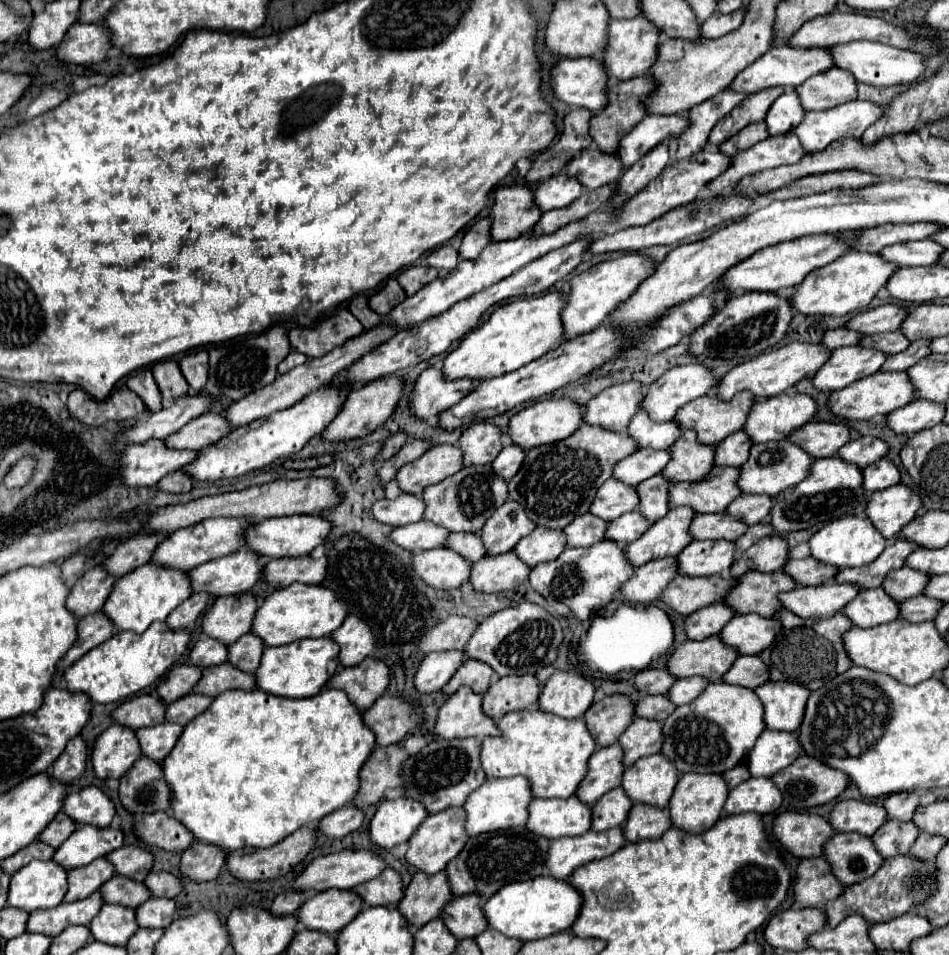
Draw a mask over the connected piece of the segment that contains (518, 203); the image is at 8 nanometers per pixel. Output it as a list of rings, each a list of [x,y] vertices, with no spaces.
[[[498,186],[494,190],[494,204],[490,208],[492,242],[518,238],[518,234],[536,226],[542,212],[534,206],[532,194],[528,186]]]

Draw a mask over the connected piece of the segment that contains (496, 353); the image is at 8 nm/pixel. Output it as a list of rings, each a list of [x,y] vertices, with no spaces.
[[[562,290],[548,292],[538,298],[524,298],[510,304],[504,304],[492,312],[492,316],[470,334],[462,338],[458,348],[454,348],[444,358],[444,374],[452,380],[456,378],[496,378],[506,372],[518,370],[528,362],[542,358],[544,354],[558,348],[564,342],[564,326],[560,314],[566,306],[566,294]]]

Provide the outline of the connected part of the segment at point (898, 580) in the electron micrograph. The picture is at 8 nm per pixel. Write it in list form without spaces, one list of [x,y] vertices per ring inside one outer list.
[[[904,566],[900,570],[890,572],[882,586],[896,602],[904,602],[908,598],[920,596],[924,592],[928,580],[930,580],[928,572],[920,572],[920,570]]]

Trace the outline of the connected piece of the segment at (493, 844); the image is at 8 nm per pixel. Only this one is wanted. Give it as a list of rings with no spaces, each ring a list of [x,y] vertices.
[[[524,826],[474,836],[468,840],[462,854],[458,854],[458,858],[454,858],[446,868],[452,894],[462,896],[476,892],[484,904],[492,894],[496,894],[506,884],[544,876],[548,848],[550,848],[548,838],[534,834]]]

